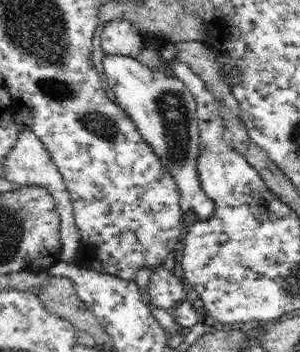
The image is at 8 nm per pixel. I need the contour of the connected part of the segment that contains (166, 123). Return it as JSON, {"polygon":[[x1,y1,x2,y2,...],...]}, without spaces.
{"polygon":[[106,54,103,69,116,95,117,105,135,122,139,134,160,158,179,188,180,207,184,216,182,223,188,221,193,225,199,220,214,217,215,202,202,190,197,170,199,157,205,148,199,138,196,101,191,90,171,72,150,68,127,55]]}

